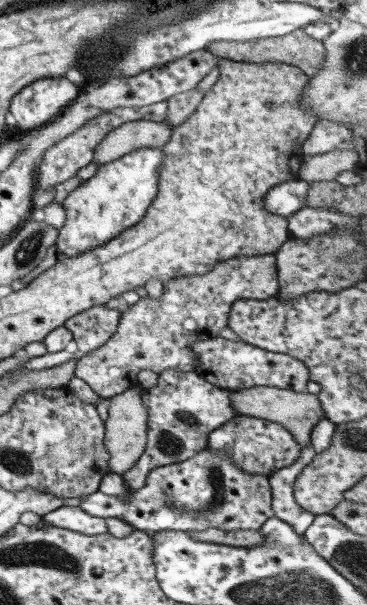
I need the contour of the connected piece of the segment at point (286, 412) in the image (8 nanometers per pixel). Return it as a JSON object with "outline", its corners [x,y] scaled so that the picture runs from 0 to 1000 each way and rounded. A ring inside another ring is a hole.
{"outline":[[[700,638],[632,646],[632,671],[651,686],[725,693],[785,709],[820,740],[850,736],[847,714],[869,696],[886,693],[866,653],[837,646],[807,648],[757,640]]]}

